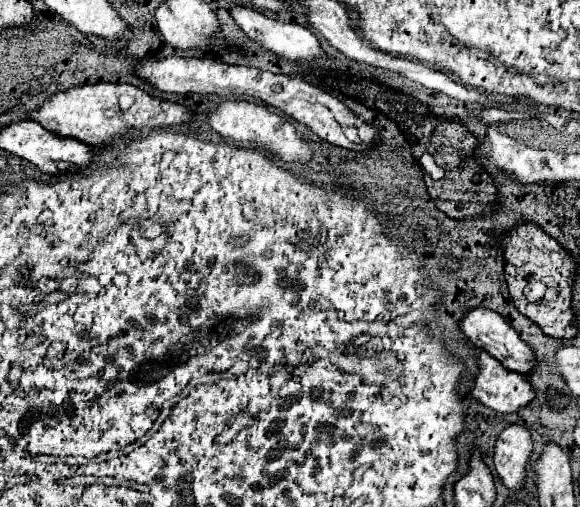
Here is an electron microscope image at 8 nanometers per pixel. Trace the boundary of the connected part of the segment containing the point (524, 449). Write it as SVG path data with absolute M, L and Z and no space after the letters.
M507 426L495 446L493 462L499 478L509 490L521 490L527 476L527 460L533 452L531 434L523 426Z

